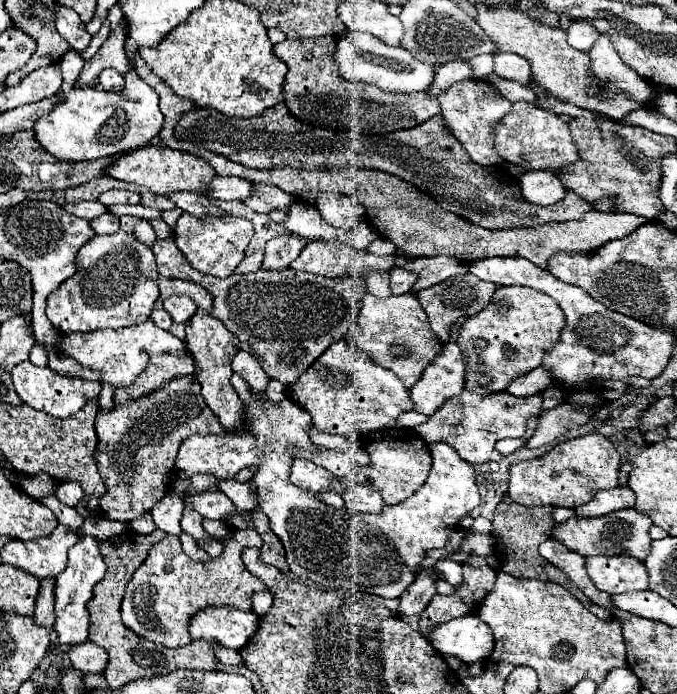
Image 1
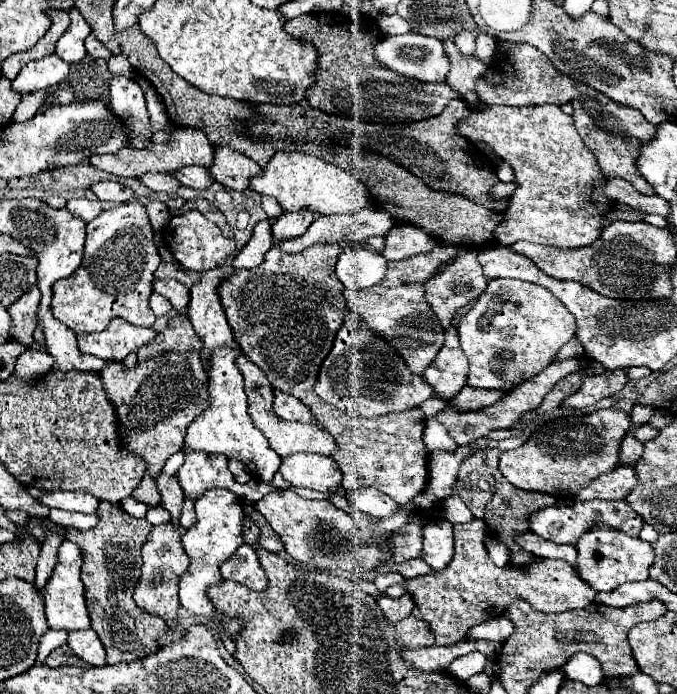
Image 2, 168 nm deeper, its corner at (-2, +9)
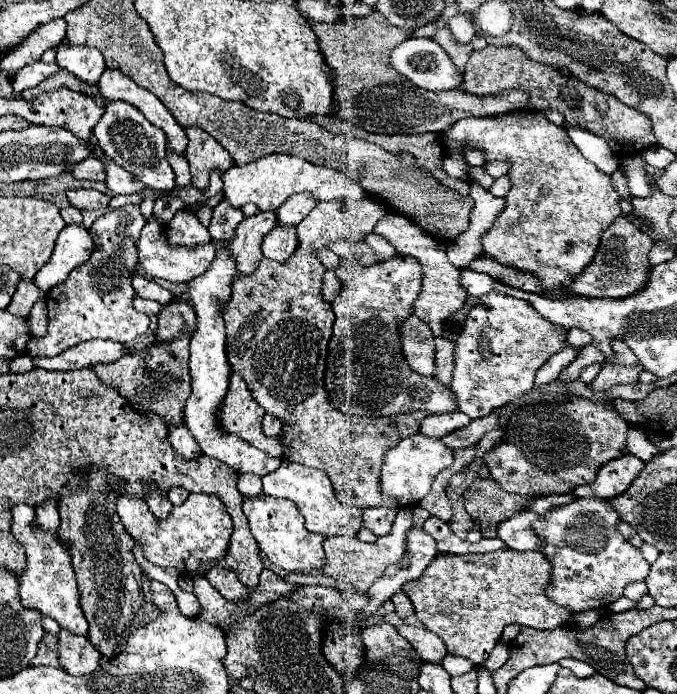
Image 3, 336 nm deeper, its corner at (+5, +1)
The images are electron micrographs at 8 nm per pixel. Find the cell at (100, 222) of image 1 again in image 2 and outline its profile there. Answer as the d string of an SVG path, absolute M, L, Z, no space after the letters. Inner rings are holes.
M71 199L71 201L67 203L67 209L69 209L75 217L83 219L85 223L93 221L93 219L103 211L103 207L101 207L99 201L89 201L89 199Z

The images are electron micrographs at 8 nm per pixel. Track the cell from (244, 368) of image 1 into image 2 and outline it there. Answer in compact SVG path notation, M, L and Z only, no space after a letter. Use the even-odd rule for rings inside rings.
M243 353L237 355L235 359L235 365L237 369L241 371L241 375L245 377L245 393L249 397L249 415L253 419L253 423L263 431L263 435L267 437L269 445L273 451L277 451L277 455L281 457L287 457L287 455L293 455L293 453L319 453L319 455L331 455L335 449L337 449L337 443L335 439L323 431L323 429L317 429L313 425L305 425L305 423L295 423L295 421L283 421L281 417L275 415L273 411L273 389L267 381L267 377L263 377L263 371L253 363L253 361L247 361L247 357L243 357Z

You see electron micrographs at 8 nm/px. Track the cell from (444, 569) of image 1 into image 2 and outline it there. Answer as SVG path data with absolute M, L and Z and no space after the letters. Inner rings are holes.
M433 519L423 527L423 551L421 557L433 567L443 569L455 555L453 525L447 519Z

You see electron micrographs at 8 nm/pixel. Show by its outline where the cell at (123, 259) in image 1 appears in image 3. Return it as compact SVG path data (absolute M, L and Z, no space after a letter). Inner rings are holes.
M132 203L112 209L94 221L92 231L100 241L100 249L96 249L86 263L76 267L64 283L52 287L46 293L48 331L40 339L30 339L27 343L27 355L56 357L58 353L88 339L110 339L116 343L128 343L148 331L148 317L132 307L136 293L130 285L130 279L138 265L134 243L140 237L144 225L146 221L140 213L140 207Z

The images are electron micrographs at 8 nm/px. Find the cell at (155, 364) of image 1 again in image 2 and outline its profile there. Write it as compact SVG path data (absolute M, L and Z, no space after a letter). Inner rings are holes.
M181 313L169 321L167 329L161 331L155 337L155 341L151 341L151 345L145 345L143 349L139 349L137 361L145 361L155 355L163 355L163 353L171 353L171 351L181 353L181 351L199 351L199 349L203 349L201 339L193 331L189 317L185 313Z

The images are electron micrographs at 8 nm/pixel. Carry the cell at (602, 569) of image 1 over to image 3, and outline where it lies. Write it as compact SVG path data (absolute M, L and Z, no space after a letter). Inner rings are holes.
M574 499L570 505L550 509L532 523L532 531L540 535L544 545L538 549L552 565L546 597L570 613L588 609L604 609L616 601L624 587L632 581L644 581L650 565L640 549L628 545L616 529L620 515L610 501Z

